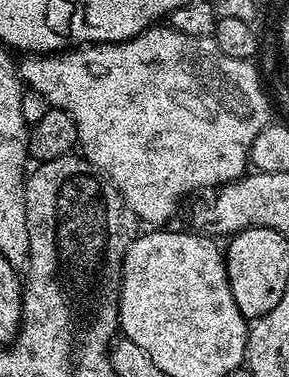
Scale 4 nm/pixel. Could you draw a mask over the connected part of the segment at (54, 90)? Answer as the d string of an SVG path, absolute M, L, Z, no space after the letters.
M151 26L131 40L119 44L91 44L79 46L65 52L53 54L26 54L17 61L16 67L19 77L26 88L36 90L36 94L44 94L50 107L64 110L76 122L78 148L81 155L101 175L113 184L114 189L124 198L126 205L133 210L134 215L146 226L166 226L170 219L178 212L178 203L182 199L193 197L203 190L213 190L219 184L230 184L234 180L247 175L250 164L250 147L256 137L271 123L270 100L262 89L262 80L258 77L255 65L248 60L228 58L220 46L216 46L213 36L192 38L192 34L180 34L169 26Z

